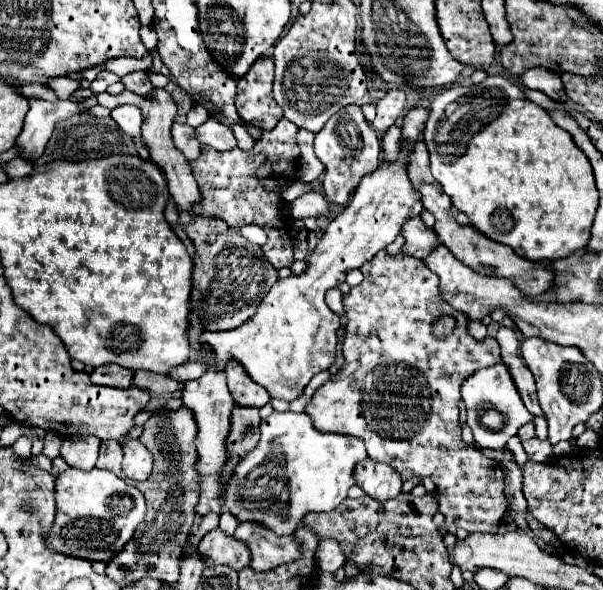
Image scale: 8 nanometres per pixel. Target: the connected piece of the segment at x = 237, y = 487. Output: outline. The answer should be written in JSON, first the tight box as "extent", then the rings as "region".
{"extent":[225,412,367,534],"region":[[[273,412],[261,422],[259,444],[237,464],[233,480],[227,484],[225,510],[239,520],[257,520],[277,534],[291,534],[305,514],[335,510],[355,484],[355,466],[367,458],[367,448],[361,438],[319,432],[305,412]]]}

